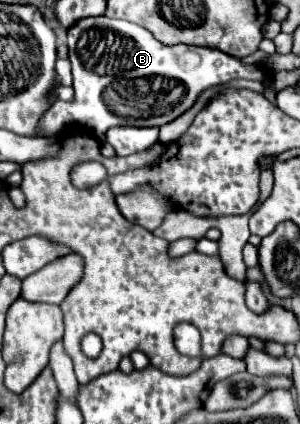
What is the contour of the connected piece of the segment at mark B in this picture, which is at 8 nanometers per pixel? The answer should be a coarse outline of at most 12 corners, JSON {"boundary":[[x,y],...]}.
{"boundary":[[108,16],[66,30],[74,102],[42,138],[82,124],[162,126],[262,64],[166,46]]}

